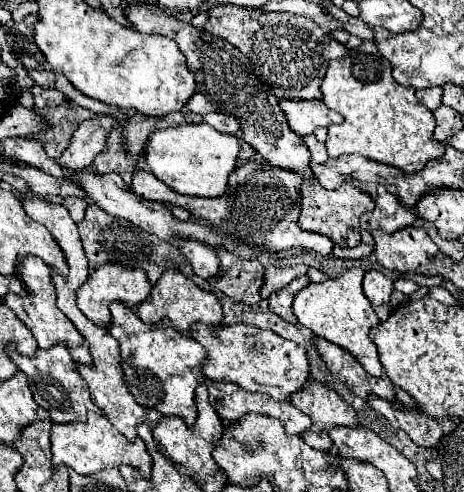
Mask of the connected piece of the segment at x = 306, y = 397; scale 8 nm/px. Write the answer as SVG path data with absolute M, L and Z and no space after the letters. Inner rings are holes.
M309 380L305 390L289 396L289 402L311 418L309 430L301 434L305 444L315 450L327 452L333 442L329 438L329 428L335 426L359 426L353 406L349 406L333 388L323 382Z

